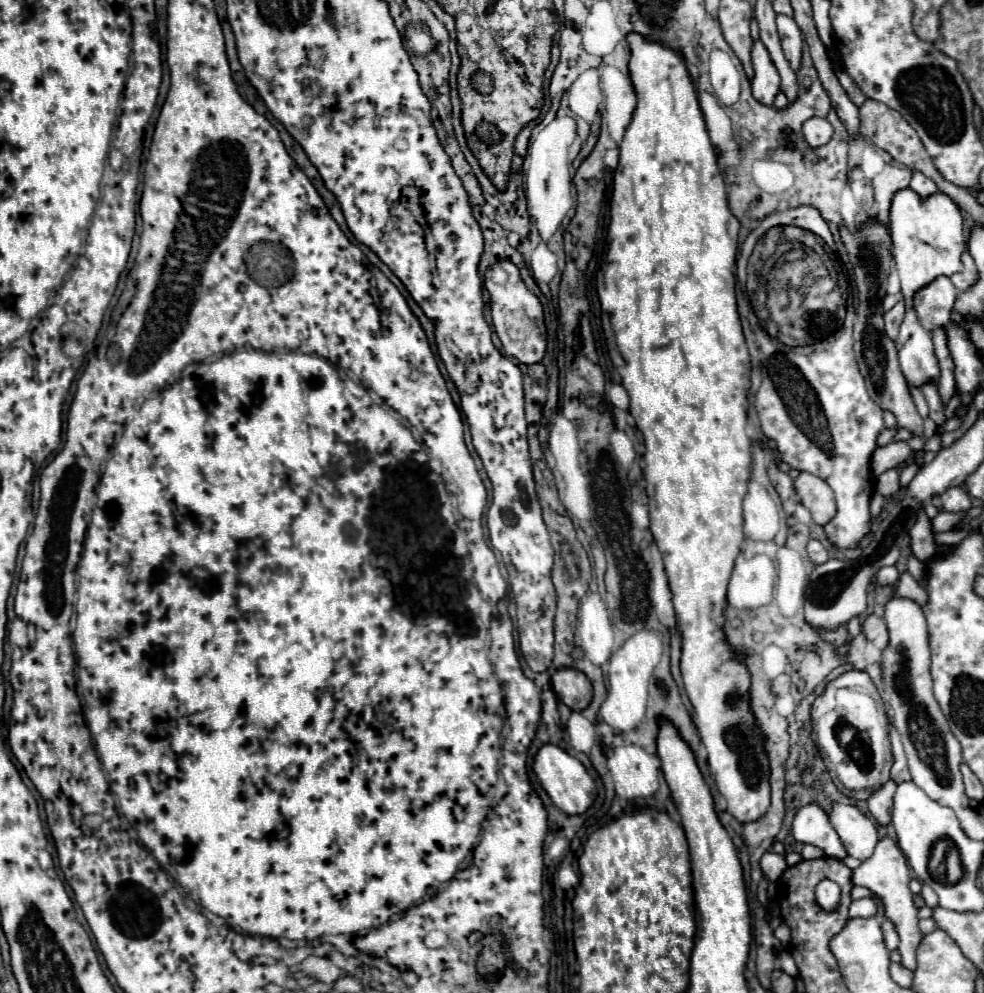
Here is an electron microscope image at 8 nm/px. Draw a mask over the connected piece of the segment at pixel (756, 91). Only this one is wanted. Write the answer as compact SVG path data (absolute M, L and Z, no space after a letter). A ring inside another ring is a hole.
M760 39L752 43L752 67L754 67L754 77L752 77L752 95L760 99L760 103L774 103L774 97L780 89L780 75L778 69L774 67L768 49Z

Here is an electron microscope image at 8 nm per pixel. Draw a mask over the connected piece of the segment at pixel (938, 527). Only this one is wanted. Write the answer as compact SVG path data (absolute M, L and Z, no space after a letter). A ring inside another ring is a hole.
M940 511L934 519L932 519L932 531L950 531L952 527L956 527L956 523L964 517L964 513L960 515L948 515L944 511Z

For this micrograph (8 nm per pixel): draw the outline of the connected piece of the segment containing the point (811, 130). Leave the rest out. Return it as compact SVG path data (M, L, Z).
M812 117L804 123L802 133L810 147L820 147L826 145L828 139L832 137L832 125L824 117Z

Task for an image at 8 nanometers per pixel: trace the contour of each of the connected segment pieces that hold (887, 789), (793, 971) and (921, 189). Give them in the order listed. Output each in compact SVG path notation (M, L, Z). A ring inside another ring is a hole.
M890 779L886 781L880 789L876 789L870 799L868 799L868 809L872 813L872 817L886 825L890 823L890 813L892 813L892 797L894 797L894 791L896 791L896 783Z
M782 951L782 953L778 955L776 967L778 967L778 969L782 969L784 973L792 975L792 977L796 977L796 975L798 975L798 967L796 967L796 963L794 963L794 959L792 959L792 955L790 955L788 951Z
M914 171L912 173L912 181L910 181L910 189L914 189L918 195L922 195L922 197L926 197L926 195L930 195L930 193L936 193L936 183L932 181L932 179L928 179L928 177L924 177L920 171Z

